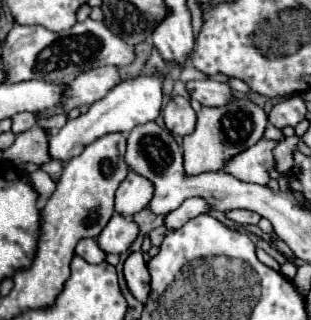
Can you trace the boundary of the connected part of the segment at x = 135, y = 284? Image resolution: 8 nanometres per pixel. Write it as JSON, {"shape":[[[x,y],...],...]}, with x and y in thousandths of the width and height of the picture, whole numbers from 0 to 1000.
{"shape":[[[421,788],[415,794],[415,806],[395,825],[395,856],[402,856],[402,881],[408,881],[415,913],[441,938],[473,944],[486,869],[479,869],[479,844],[473,844],[473,825],[466,825],[453,788]]]}

